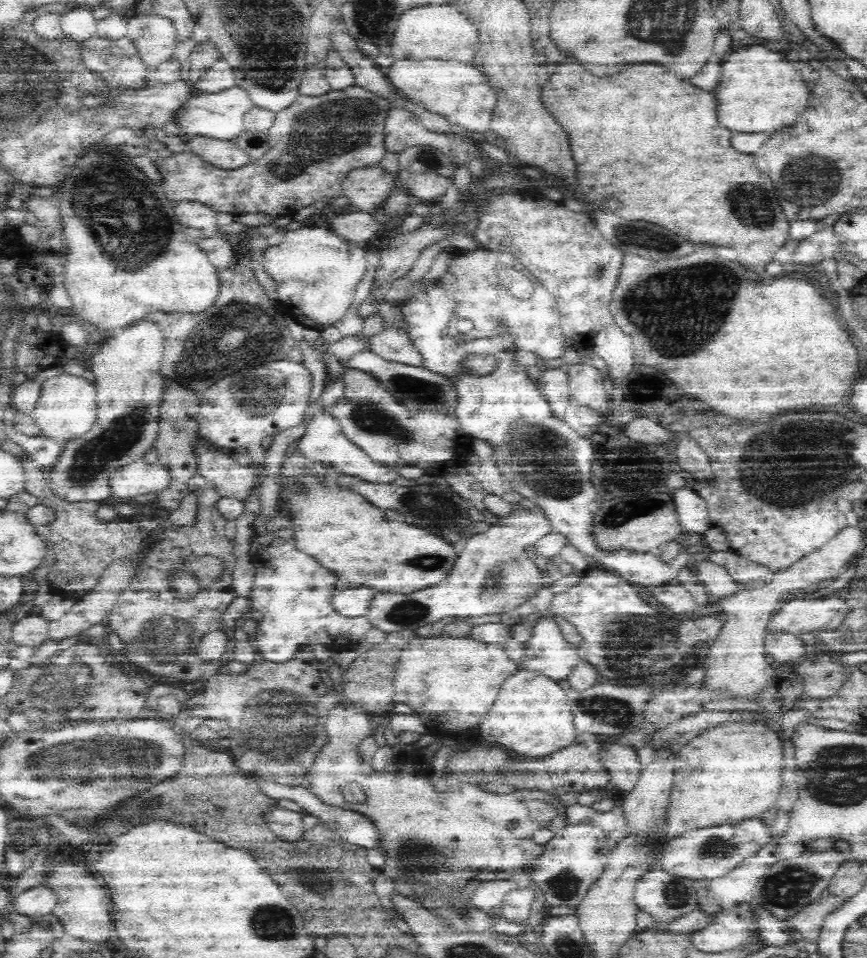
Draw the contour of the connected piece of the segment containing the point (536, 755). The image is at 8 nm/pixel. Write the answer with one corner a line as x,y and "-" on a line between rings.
520,667
504,680
490,714
486,714
479,724
480,734
488,740
488,744
494,740
504,748
514,750
523,759
543,759
566,748
572,744
576,734
565,690
560,684
559,681

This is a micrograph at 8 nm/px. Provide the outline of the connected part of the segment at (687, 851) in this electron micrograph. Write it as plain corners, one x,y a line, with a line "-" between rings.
755,818
733,825
695,827
669,840
660,868
684,878
714,880
737,868
745,858
756,854
770,841
768,829

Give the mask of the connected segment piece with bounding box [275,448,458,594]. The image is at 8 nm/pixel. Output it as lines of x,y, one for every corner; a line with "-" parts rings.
299,448
288,451
282,458
282,467
275,477
275,482
280,484
280,496
275,511
280,519
290,516
288,529
296,549
314,558
320,566
332,571
337,578
342,574
344,580
356,580
358,586
370,586
375,592
402,590
402,594
411,594
414,590
432,587
446,579
457,559
458,549
426,532
426,529
412,525
411,522
406,524
384,518
384,511
374,506
362,494
349,486
342,486
343,476
344,474
330,466
329,462
309,458

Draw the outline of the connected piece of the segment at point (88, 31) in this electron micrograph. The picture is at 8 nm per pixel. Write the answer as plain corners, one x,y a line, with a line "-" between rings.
76,6
60,14
60,26
63,34
81,43
95,36
97,20
91,8

